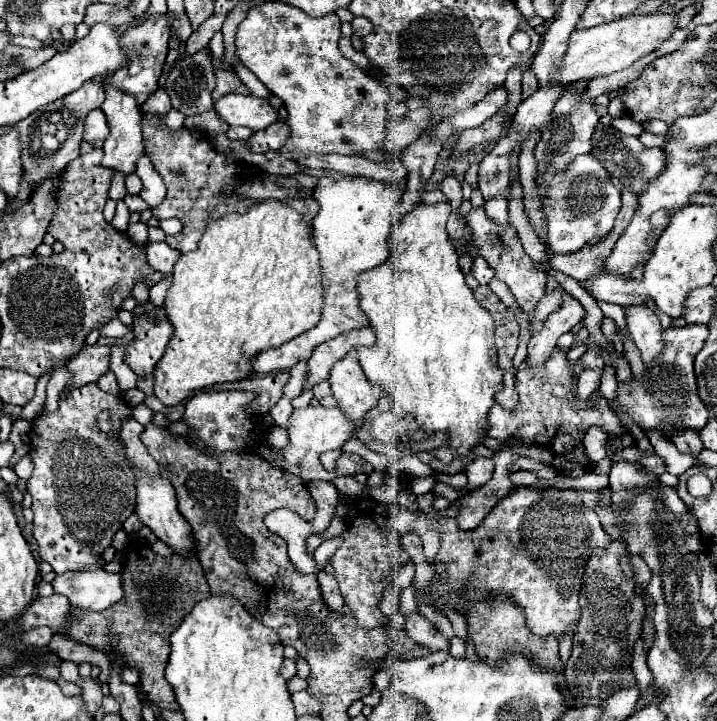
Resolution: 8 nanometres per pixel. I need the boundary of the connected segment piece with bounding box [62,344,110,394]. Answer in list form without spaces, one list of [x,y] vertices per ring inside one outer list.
[[[84,346],[70,362],[68,368],[72,372],[72,382],[62,390],[68,394],[74,386],[84,386],[96,382],[110,368],[110,346]]]

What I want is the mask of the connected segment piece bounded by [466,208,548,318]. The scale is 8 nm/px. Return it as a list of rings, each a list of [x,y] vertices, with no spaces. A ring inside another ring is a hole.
[[[472,208],[466,216],[468,224],[472,226],[472,232],[474,232],[474,244],[480,252],[480,256],[488,262],[488,266],[496,272],[496,278],[500,282],[504,282],[512,294],[516,296],[520,308],[532,318],[534,314],[534,306],[536,302],[546,294],[546,278],[548,274],[540,274],[540,270],[532,270],[532,266],[536,266],[530,256],[524,252],[522,244],[520,244],[520,238],[516,234],[516,228],[510,226],[510,224],[496,224],[492,222],[484,210],[480,208]]]

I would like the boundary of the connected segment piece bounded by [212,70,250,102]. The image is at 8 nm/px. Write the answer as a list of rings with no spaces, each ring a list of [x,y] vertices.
[[[216,70],[216,90],[212,92],[214,96],[214,102],[218,98],[222,98],[224,94],[250,94],[250,90],[246,88],[246,84],[232,72],[226,72],[226,70]]]

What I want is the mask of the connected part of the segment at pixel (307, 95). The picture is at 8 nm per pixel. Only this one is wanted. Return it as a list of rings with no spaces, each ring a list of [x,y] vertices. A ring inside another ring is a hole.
[[[264,2],[256,8],[250,8],[238,26],[236,56],[266,84],[272,94],[280,96],[288,108],[286,124],[290,126],[290,136],[280,148],[280,156],[286,160],[306,158],[312,154],[358,154],[378,150],[382,144],[388,122],[390,92],[386,84],[380,84],[352,60],[344,58],[338,50],[338,40],[340,20],[336,14],[312,18],[302,10],[282,2]]]

